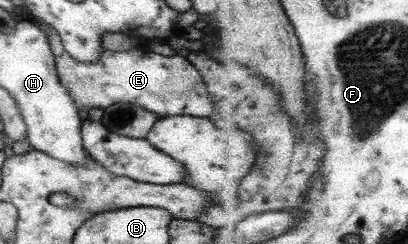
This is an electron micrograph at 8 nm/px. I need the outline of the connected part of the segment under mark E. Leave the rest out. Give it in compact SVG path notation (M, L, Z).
M35 22L46 34L54 56L59 82L71 95L77 110L91 108L105 109L117 102L127 102L139 106L159 118L187 114L199 118L211 118L213 104L202 76L183 56L173 53L165 56L162 53L145 52L143 54L133 47L126 51L104 50L95 62L77 62L63 49L58 34L46 24Z

